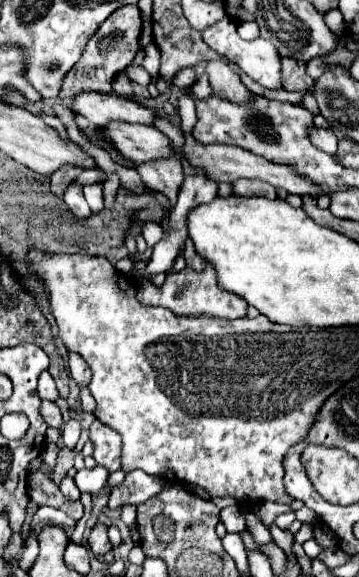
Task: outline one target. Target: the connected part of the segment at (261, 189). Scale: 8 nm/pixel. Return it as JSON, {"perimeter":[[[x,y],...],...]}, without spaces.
{"perimeter":[[[239,179],[239,181],[235,181],[233,193],[237,193],[237,195],[259,195],[259,197],[269,197],[269,199],[277,197],[277,191],[269,183],[259,181],[259,179]]]}

